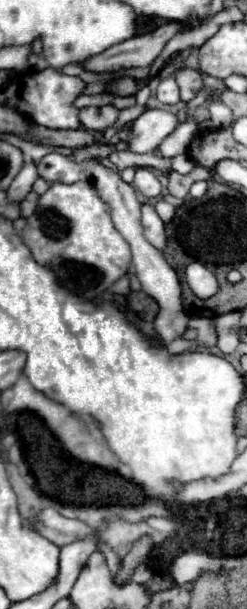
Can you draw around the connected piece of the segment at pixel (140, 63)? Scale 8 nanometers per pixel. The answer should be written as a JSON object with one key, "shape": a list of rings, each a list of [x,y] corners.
{"shape":[[[166,22],[154,32],[134,36],[130,40],[114,44],[102,54],[86,58],[84,62],[80,62],[80,66],[88,72],[116,72],[120,68],[144,68],[152,64],[152,60],[160,54],[164,44],[182,30],[186,30],[184,24]]]}

